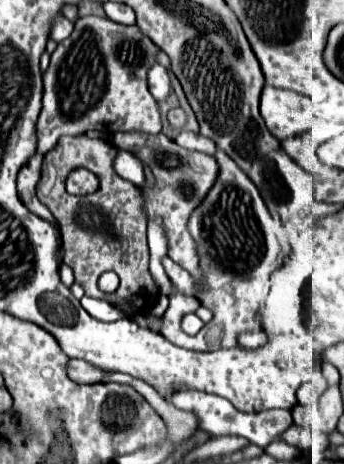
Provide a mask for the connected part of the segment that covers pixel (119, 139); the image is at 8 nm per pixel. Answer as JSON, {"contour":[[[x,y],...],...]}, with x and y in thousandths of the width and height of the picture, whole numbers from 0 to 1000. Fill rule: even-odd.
{"contour":[[[334,287],[328,291],[328,313],[340,321],[369,321],[387,325],[445,373],[451,399],[427,403],[410,399],[404,412],[416,420],[422,438],[422,468],[427,476],[451,468],[474,468],[474,489],[485,502],[485,550],[520,567],[532,580],[544,580],[561,597],[584,593],[578,588],[578,558],[567,541],[567,519],[555,515],[544,498],[544,476],[555,455],[590,433],[602,412],[631,386],[637,356],[619,334],[573,330],[573,325],[544,325],[520,317],[509,304],[480,295],[474,287],[456,287],[451,295],[427,295],[422,287]]]}

